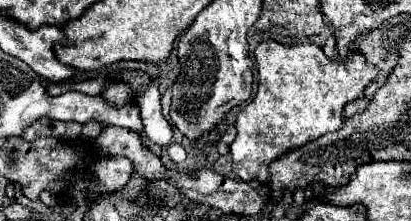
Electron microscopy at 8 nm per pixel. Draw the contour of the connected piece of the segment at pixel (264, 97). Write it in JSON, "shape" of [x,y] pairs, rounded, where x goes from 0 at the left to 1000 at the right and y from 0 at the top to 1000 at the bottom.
{"shape":[[[645,181],[620,226],[625,308],[630,308],[630,380],[620,443],[577,516],[577,624],[562,652],[567,769],[586,814],[630,814],[650,824],[650,742],[693,697],[708,670],[737,661],[796,597],[830,579],[835,561],[835,480],[869,434],[883,425],[888,389],[922,335],[922,308],[898,290],[888,253],[869,226],[839,290],[815,281],[791,253],[791,235],[771,199],[679,199],[669,181]]]}

